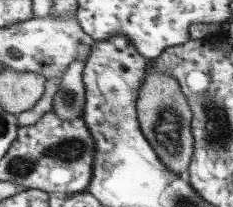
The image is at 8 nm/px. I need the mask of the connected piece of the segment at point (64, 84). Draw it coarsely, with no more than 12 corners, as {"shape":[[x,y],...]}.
{"shape":[[77,60],[64,71],[52,112],[63,121],[82,117],[86,104]]}

